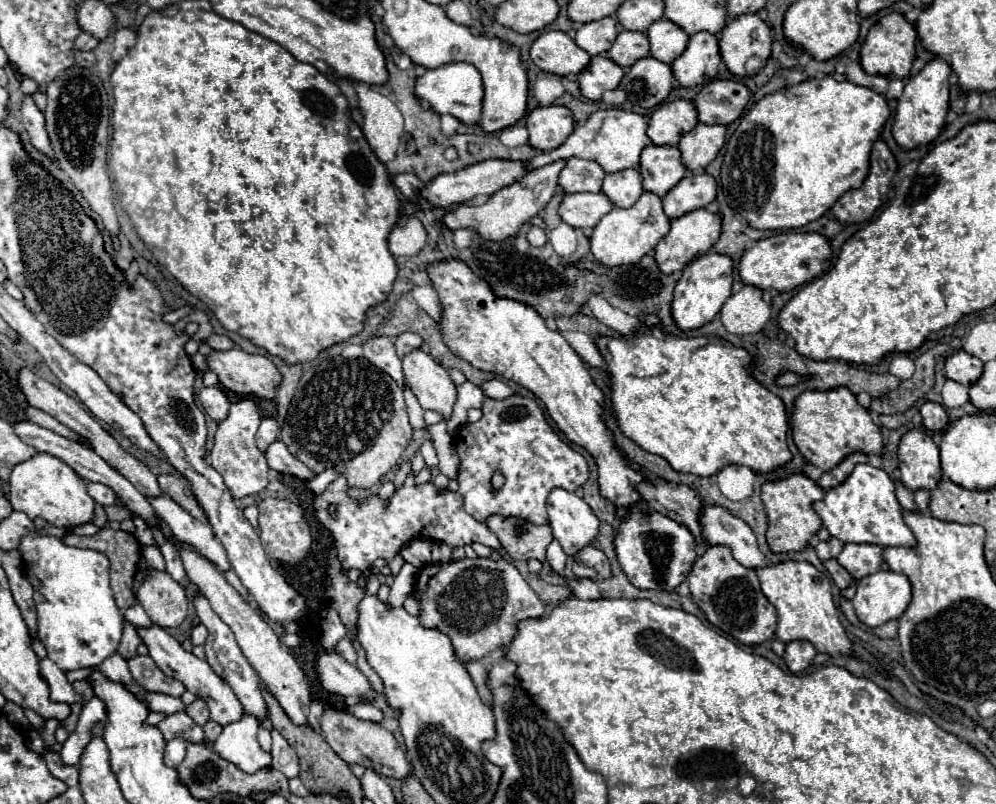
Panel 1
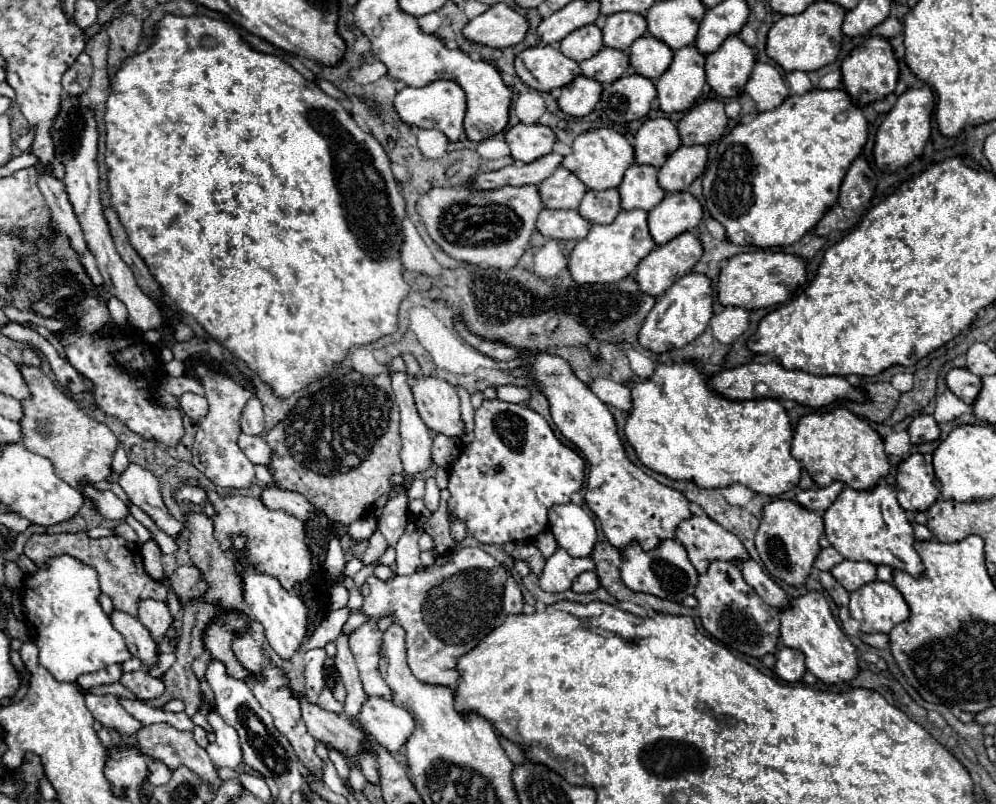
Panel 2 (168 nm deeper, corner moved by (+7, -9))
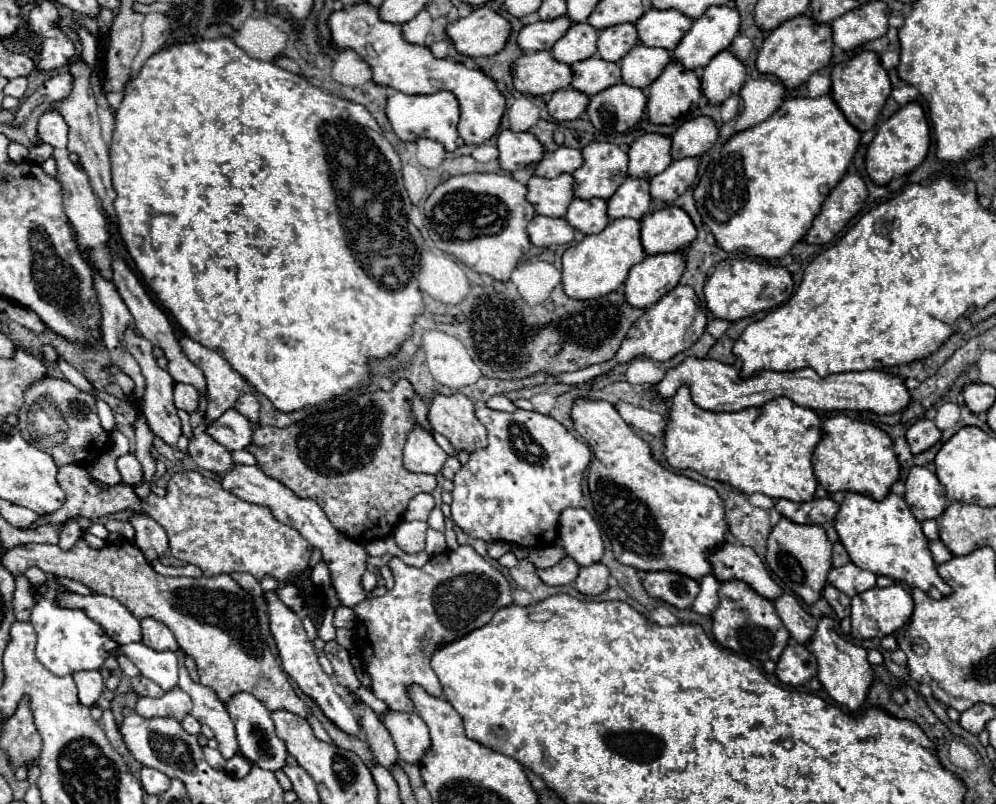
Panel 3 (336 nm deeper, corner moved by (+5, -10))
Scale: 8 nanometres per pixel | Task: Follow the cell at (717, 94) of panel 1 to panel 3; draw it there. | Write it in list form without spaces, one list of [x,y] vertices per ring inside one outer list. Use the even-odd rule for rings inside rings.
[[[707,116],[683,122],[671,136],[671,158],[693,158],[705,154],[717,140],[719,130]]]

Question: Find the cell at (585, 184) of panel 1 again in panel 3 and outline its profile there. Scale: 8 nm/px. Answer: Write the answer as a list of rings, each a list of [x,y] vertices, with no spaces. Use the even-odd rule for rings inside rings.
[[[559,174],[557,178],[531,176],[527,182],[527,202],[535,206],[541,216],[565,216],[567,206],[573,200],[573,176]]]

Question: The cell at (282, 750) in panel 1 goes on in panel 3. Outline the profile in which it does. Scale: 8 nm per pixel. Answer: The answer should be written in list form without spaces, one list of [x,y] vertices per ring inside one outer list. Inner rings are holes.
[[[241,692],[227,702],[227,712],[229,712],[229,716],[235,724],[237,742],[239,742],[243,756],[251,758],[259,768],[265,768],[265,770],[271,770],[271,772],[281,770],[287,764],[287,748],[275,734],[271,712],[257,698],[253,698],[247,692]]]

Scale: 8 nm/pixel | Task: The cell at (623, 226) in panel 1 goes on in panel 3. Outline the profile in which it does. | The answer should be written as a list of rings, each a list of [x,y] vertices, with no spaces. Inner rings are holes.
[[[633,218],[611,220],[603,232],[585,236],[579,244],[569,246],[563,254],[563,292],[575,300],[593,300],[615,292],[627,278],[629,268],[645,258],[639,234],[641,222]]]

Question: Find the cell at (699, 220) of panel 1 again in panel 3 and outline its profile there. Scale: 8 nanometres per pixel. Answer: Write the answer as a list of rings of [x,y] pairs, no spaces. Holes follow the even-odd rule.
[[[681,252],[647,256],[629,270],[625,280],[627,304],[641,310],[651,308],[661,296],[679,284],[683,270],[685,260]]]

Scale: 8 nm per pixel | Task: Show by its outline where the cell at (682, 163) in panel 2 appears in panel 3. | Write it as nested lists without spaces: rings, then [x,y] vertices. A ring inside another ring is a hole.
[[[697,158],[675,160],[659,176],[649,180],[651,198],[665,204],[675,202],[697,178]]]

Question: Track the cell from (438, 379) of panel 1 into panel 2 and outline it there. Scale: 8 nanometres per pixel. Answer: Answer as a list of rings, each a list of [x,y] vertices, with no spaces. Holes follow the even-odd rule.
[[[407,375],[407,381],[423,423],[437,433],[459,437],[463,433],[463,421],[455,387],[425,375]]]

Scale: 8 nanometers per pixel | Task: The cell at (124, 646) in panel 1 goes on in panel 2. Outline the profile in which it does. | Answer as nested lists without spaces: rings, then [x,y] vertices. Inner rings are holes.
[[[109,665],[105,667],[103,671],[97,671],[97,673],[89,673],[89,675],[81,675],[77,679],[77,683],[83,687],[83,689],[89,689],[89,687],[95,687],[95,685],[105,685],[105,683],[115,683],[119,681],[123,675],[121,671],[121,665]]]

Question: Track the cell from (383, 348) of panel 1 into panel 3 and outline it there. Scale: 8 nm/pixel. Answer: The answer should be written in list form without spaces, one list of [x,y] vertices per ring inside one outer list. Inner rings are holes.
[[[415,426],[407,436],[407,444],[403,448],[403,464],[409,472],[425,472],[437,474],[447,460],[447,454],[439,448],[429,432],[421,426]]]

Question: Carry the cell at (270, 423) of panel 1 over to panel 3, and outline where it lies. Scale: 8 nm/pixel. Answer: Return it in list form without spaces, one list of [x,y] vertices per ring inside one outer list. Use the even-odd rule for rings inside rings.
[[[241,394],[233,406],[237,412],[241,412],[245,418],[249,418],[251,422],[259,420],[259,402],[253,394]]]

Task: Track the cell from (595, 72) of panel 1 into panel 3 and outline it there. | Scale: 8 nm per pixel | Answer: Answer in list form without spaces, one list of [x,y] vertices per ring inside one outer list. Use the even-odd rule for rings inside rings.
[[[563,88],[551,94],[547,100],[547,110],[549,116],[557,122],[567,122],[567,120],[577,120],[589,104],[589,96],[575,88]]]

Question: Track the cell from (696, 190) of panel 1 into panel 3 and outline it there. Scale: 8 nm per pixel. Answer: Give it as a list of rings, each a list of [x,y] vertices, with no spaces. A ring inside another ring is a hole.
[[[667,206],[641,220],[641,244],[645,254],[683,252],[695,240],[697,230],[689,214],[677,206]]]

